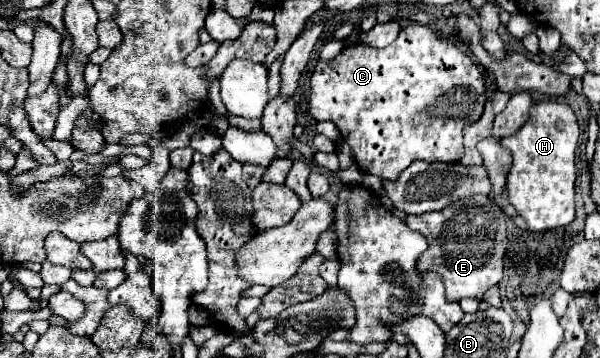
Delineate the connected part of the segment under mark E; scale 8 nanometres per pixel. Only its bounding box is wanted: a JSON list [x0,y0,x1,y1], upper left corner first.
[407,196,505,300]

